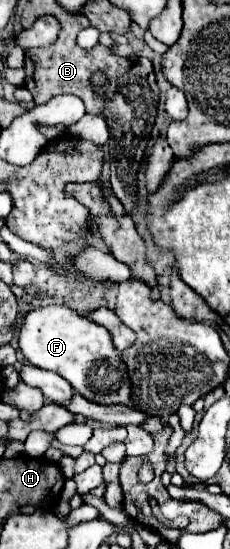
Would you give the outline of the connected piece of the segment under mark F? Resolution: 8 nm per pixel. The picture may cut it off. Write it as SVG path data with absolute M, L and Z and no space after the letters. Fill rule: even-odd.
M43 306L31 310L19 330L19 348L25 360L37 368L57 372L75 392L99 404L129 404L131 382L127 368L103 326L67 306Z

